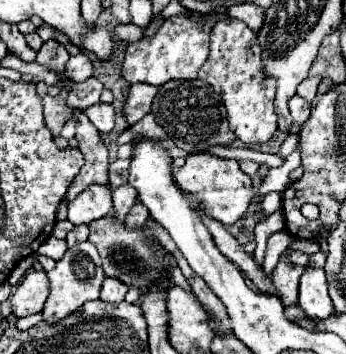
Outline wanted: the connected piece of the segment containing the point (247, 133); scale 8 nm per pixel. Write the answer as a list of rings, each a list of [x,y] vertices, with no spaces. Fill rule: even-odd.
[[[218,22],[212,28],[210,36],[210,56],[198,72],[198,78],[208,82],[214,88],[214,92],[220,94],[228,110],[228,124],[236,138],[240,138],[244,144],[268,142],[272,134],[278,130],[272,104],[276,84],[272,78],[264,74],[260,50],[262,48],[256,44],[256,34],[244,22]]]

